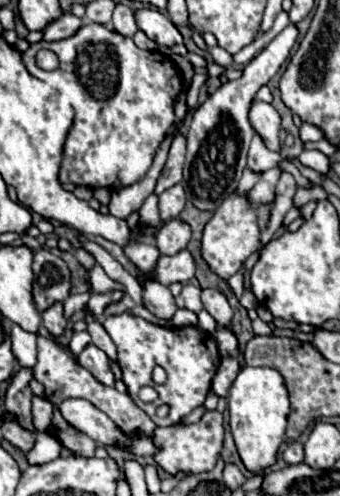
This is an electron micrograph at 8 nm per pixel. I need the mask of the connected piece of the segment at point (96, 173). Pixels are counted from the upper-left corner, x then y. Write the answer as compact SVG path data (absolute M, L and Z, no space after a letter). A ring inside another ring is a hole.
M91 22L91 24L85 24L83 30L75 34L75 38L65 38L63 42L43 40L43 42L31 44L31 48L23 54L23 62L33 76L41 78L61 94L67 94L71 98L71 106L75 108L75 122L67 134L61 172L59 172L59 180L63 184L73 182L75 186L87 186L91 190L101 186L119 190L143 180L159 144L165 138L165 132L175 122L173 106L175 106L177 94L183 88L181 76L167 56L163 56L161 52L141 50L135 46L131 38L123 38L113 30ZM41 48L53 50L57 54L59 58L57 70L45 72L35 64L35 54Z

